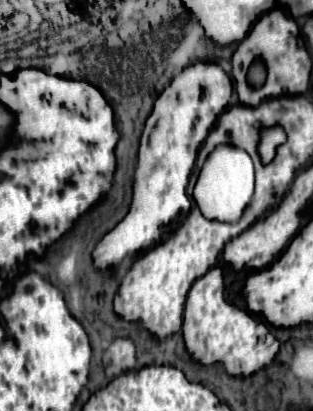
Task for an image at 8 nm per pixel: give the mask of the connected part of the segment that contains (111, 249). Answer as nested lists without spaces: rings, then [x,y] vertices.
[[[196,62],[184,68],[170,86],[154,102],[154,110],[146,120],[138,164],[134,172],[134,198],[126,218],[108,232],[94,248],[94,266],[106,270],[118,266],[126,254],[138,254],[162,240],[170,232],[170,224],[190,210],[192,202],[186,196],[186,184],[192,174],[196,154],[218,114],[228,108],[230,96],[234,92],[232,78],[222,70],[218,62]]]

